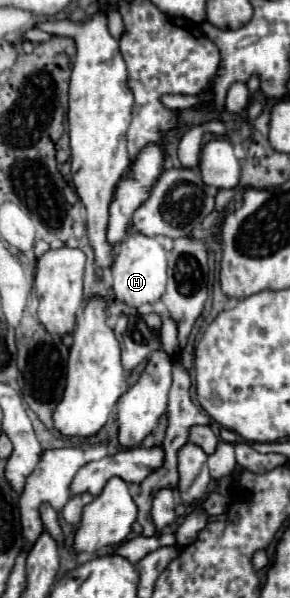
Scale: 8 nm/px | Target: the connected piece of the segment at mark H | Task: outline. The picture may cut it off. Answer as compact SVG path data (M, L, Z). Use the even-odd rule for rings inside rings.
M133 232L117 246L117 254L111 264L111 274L113 274L113 292L117 300L133 308L139 308L143 304L155 304L165 294L167 286L167 254L155 238Z

